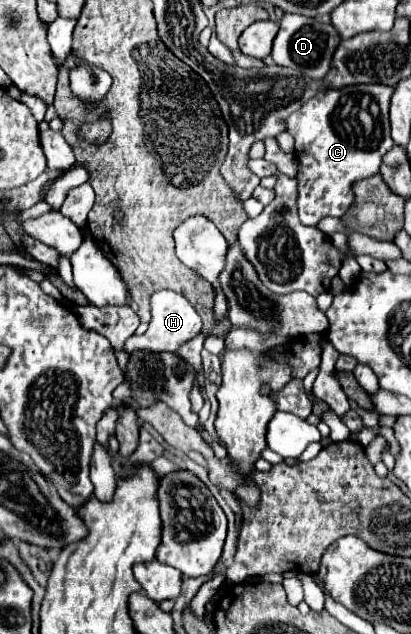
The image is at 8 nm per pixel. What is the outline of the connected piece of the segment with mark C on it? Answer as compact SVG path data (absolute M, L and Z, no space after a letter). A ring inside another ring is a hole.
M382 83L372 85L348 85L342 89L330 89L314 95L298 111L288 117L288 133L296 139L296 157L300 161L298 171L298 213L304 225L316 225L322 217L342 217L354 203L354 183L378 173L382 157L392 149L388 107L394 89Z

